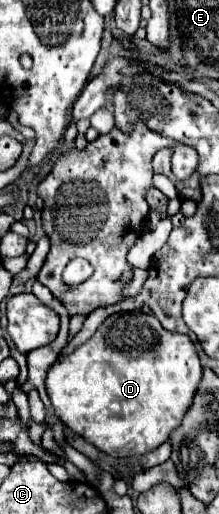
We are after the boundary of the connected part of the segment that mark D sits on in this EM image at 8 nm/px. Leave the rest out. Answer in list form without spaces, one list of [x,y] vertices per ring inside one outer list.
[[[123,312],[109,316],[99,330],[71,354],[55,360],[47,370],[45,386],[57,418],[89,440],[97,450],[113,458],[141,456],[163,444],[181,424],[201,380],[201,364],[195,344],[185,334],[165,330],[153,314]]]

